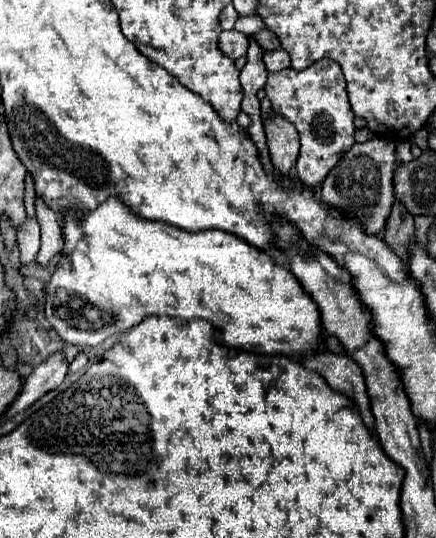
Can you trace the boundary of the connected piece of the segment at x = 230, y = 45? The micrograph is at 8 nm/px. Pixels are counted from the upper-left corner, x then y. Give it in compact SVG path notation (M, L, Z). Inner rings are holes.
M227 30L227 32L221 32L221 36L219 36L221 52L225 52L225 56L229 56L233 60L245 56L247 54L247 46L249 46L247 36L237 32L237 30Z

